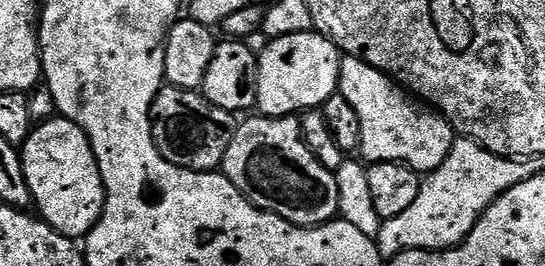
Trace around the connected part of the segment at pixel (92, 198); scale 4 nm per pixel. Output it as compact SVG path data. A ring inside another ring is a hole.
M64 117L36 124L20 153L36 214L60 235L74 241L84 240L101 219L105 208L105 186L93 146L81 126Z

